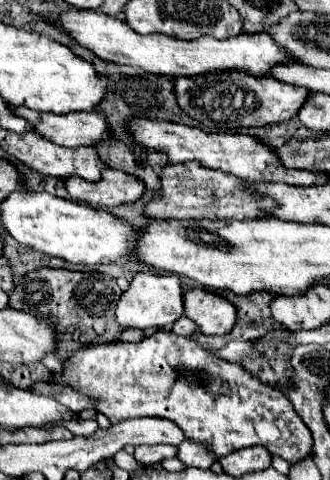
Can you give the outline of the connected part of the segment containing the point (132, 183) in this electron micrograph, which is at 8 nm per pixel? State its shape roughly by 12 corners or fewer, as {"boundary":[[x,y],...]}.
{"boundary":[[105,167],[97,183],[67,177],[73,201],[115,207],[137,201],[145,185]]}

